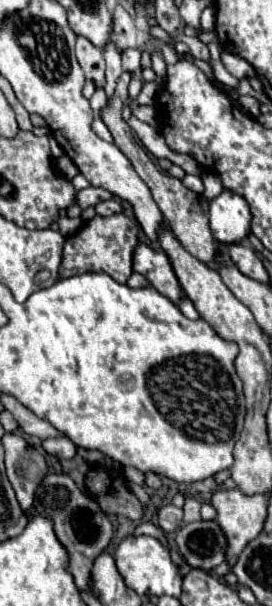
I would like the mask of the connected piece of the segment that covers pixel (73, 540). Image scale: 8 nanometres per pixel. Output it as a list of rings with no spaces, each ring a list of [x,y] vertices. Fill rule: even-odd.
[[[46,474],[34,492],[34,510],[36,510],[36,514],[52,520],[56,538],[68,552],[68,558],[70,558],[68,572],[74,576],[76,586],[80,590],[90,590],[88,578],[90,578],[92,562],[110,544],[112,534],[114,534],[112,524],[106,518],[106,514],[100,510],[98,502],[92,496],[82,494],[82,490],[74,484],[74,480],[70,476]]]

